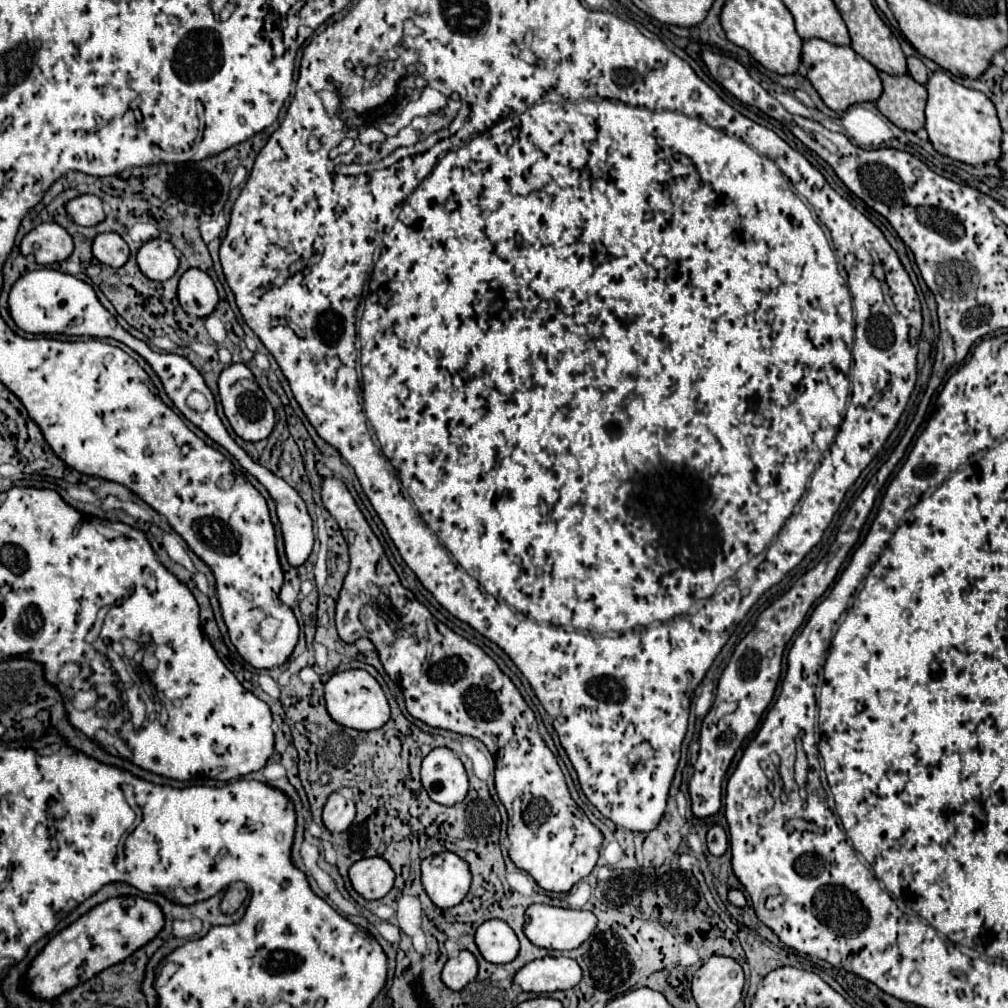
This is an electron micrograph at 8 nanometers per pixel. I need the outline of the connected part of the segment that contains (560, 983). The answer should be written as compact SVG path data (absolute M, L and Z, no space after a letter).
M544 957L534 959L528 965L524 965L514 975L514 985L518 985L524 993L554 993L558 989L572 989L582 979L580 965L574 959L568 957Z

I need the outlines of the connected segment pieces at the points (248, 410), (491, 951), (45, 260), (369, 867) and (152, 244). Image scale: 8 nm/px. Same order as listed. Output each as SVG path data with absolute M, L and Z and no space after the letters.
M232 363L230 367L226 367L220 373L218 393L220 393L224 413L226 413L230 425L232 425L232 429L238 437L242 437L244 441L260 441L260 439L266 439L272 433L272 429L274 429L274 409L268 403L268 399L264 397L262 389L258 387L256 377L252 375L252 371L244 363Z
M500 919L484 921L476 929L476 945L482 957L490 963L510 963L518 955L518 939L508 923Z
M40 223L24 235L20 245L20 253L34 255L40 265L64 261L70 257L72 249L72 237L58 223Z
M382 857L356 861L348 875L354 891L364 899L382 899L394 885L394 871Z
M160 237L146 241L140 247L136 261L140 271L152 281L166 281L178 269L178 257L174 245Z

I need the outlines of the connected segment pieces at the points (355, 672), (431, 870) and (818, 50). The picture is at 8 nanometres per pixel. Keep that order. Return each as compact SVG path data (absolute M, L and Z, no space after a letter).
M350 669L342 673L334 673L324 689L324 699L326 699L326 709L328 715L344 727L358 729L358 731L370 731L370 729L380 729L388 717L390 717L390 707L386 701L386 695L378 681L362 669Z
M444 851L430 855L422 861L422 885L440 909L450 909L458 905L470 889L470 869L456 853Z
M806 39L802 45L802 67L806 69L806 77L822 101L834 111L846 111L852 103L876 101L882 93L882 83L876 67L862 55L854 53L852 47L834 45L824 39Z

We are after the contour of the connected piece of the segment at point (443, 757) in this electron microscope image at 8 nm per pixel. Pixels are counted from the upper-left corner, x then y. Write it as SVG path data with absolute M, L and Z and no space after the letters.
M438 747L422 761L422 785L440 805L460 803L468 793L466 769L450 749Z

